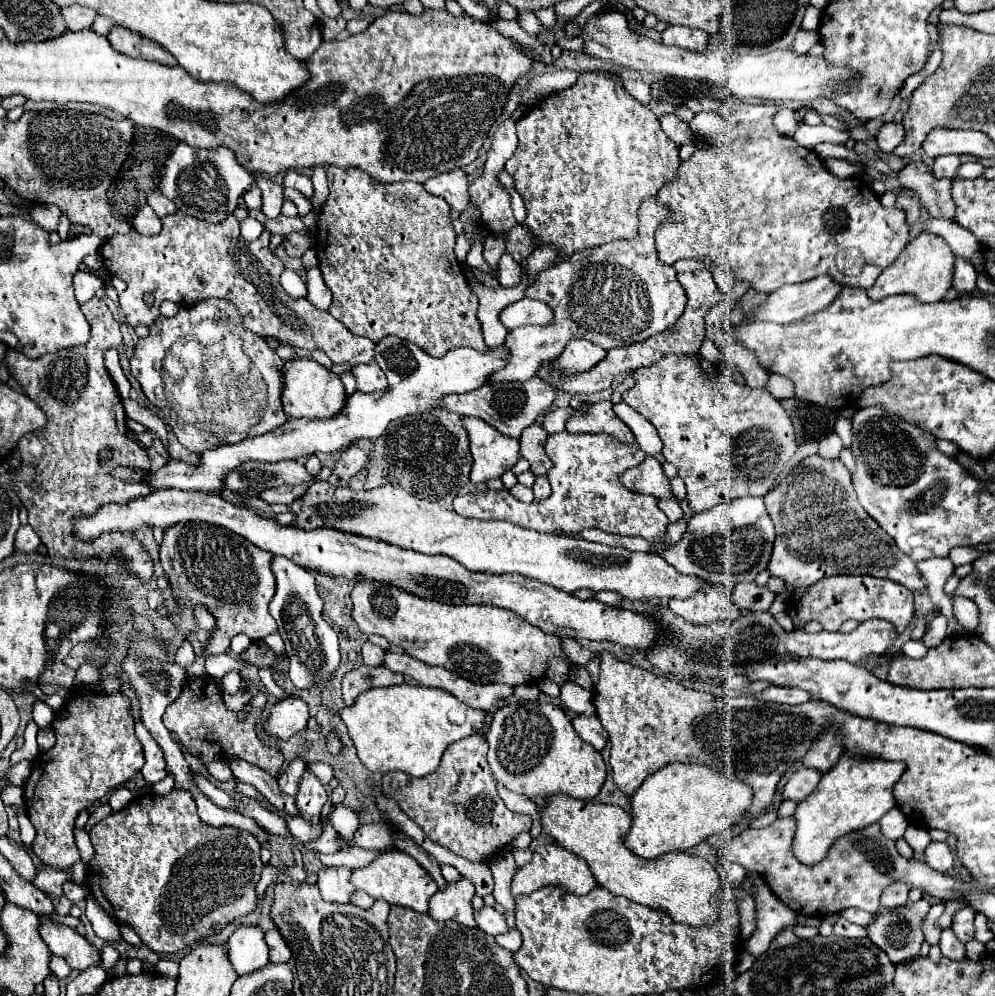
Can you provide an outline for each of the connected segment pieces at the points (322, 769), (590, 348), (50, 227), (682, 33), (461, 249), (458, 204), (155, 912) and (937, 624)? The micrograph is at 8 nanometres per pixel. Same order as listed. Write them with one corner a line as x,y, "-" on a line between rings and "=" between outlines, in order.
318,761
316,763
306,763
306,769
310,769
320,779
322,785
328,785
330,779
334,777
334,769
328,763
318,763
=
576,339
564,347
562,355
558,357
558,367
566,369
566,375
588,371
598,361
602,361
604,355
606,355
606,351
600,345
594,345
586,339
=
36,205
36,207
32,207
32,211
30,211
32,221
40,223
40,227
46,229
48,233
52,233
52,231
58,229
60,215
62,215
62,211
60,211
56,205
=
672,25
662,31
662,43
676,45
676,47
682,47
688,51
704,51
708,45
708,35
700,29
=
462,233
458,239
456,239
456,257
460,263
466,263
466,255
470,251
470,243
468,240
468,235
=
452,169
424,181
424,189
428,189
428,193
432,195
440,195
454,211
464,211
470,203
468,179
462,169
=
172,789
170,795
156,795
156,793
146,793
142,797
136,797
128,807
124,807
118,813
112,813
110,817
102,819
100,823
96,823
90,831
90,843
94,845
94,859
86,865
88,869
88,877
86,877
86,885
92,893
92,897
98,901
98,905
116,921
122,925
132,927
142,943
158,953
158,955
168,955
168,953
178,953
182,949
186,949
188,945
194,945
196,941
210,937
214,933
218,933
224,925
230,925
234,921
238,921
240,917
246,917
248,913
252,913
258,905
258,895
256,895
256,883
260,881
260,871
262,871
262,861
260,861
260,843
256,841
254,835
246,833
246,831
238,831
234,827
212,827
200,821
198,813
196,813
196,803
194,799
182,791
182,789
=
938,615
931,623
926,631
926,635
922,637
927,648
932,648
938,645
947,637
948,620
943,615

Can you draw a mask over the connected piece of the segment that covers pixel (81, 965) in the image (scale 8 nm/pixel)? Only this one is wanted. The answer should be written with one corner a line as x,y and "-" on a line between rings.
52,915
38,917
40,917
40,937
54,955
64,957
72,969
80,971
98,965
100,961
98,951
80,933
62,923
54,923

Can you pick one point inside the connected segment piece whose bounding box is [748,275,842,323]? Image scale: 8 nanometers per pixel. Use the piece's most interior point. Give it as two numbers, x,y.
791,302

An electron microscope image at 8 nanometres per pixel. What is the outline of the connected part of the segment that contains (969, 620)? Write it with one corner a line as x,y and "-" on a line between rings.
952,595
952,601
954,601
954,615
956,615
958,623
968,633
974,633
978,627
978,607
970,599
956,597
956,595

